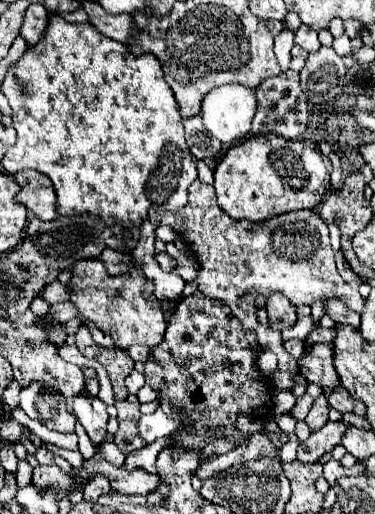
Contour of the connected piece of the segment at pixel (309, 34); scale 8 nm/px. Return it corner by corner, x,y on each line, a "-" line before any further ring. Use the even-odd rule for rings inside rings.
304,24
296,30
296,38
294,38
294,42
296,42
298,46
302,46
304,50
308,50
308,52
314,52
314,50
320,48
316,30
310,28
310,26
304,26

